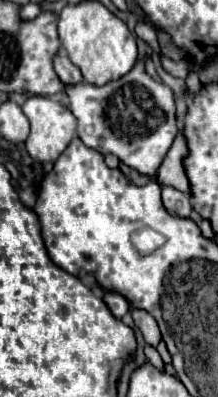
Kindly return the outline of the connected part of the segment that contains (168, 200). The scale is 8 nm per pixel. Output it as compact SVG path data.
M163 187L163 205L169 213L179 215L179 217L189 217L191 213L191 203L185 193L181 193L175 187Z

